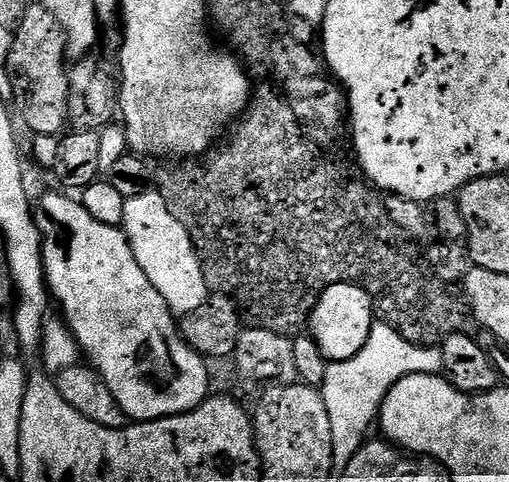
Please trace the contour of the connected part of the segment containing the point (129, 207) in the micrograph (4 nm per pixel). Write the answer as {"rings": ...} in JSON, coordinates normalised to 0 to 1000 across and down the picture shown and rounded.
{"rings":[[[312,394],[289,396],[246,419],[240,477],[255,500],[271,550],[279,550],[279,566],[295,575],[295,591],[316,600],[340,595],[346,602],[342,645],[348,656],[360,658],[389,641],[389,633],[409,620],[413,606],[393,556],[393,535],[385,531],[365,475],[346,456],[342,442],[334,442]]]}

